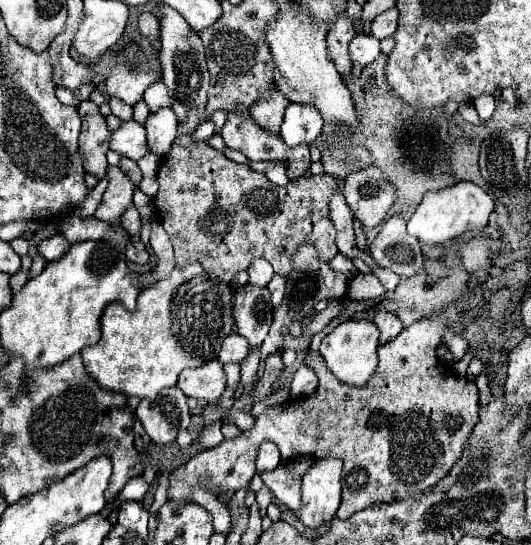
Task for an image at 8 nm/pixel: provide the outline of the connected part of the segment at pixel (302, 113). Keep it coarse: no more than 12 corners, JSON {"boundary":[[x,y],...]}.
{"boundary":[[289,104],[279,130],[287,146],[311,144],[323,118],[309,104]]}

